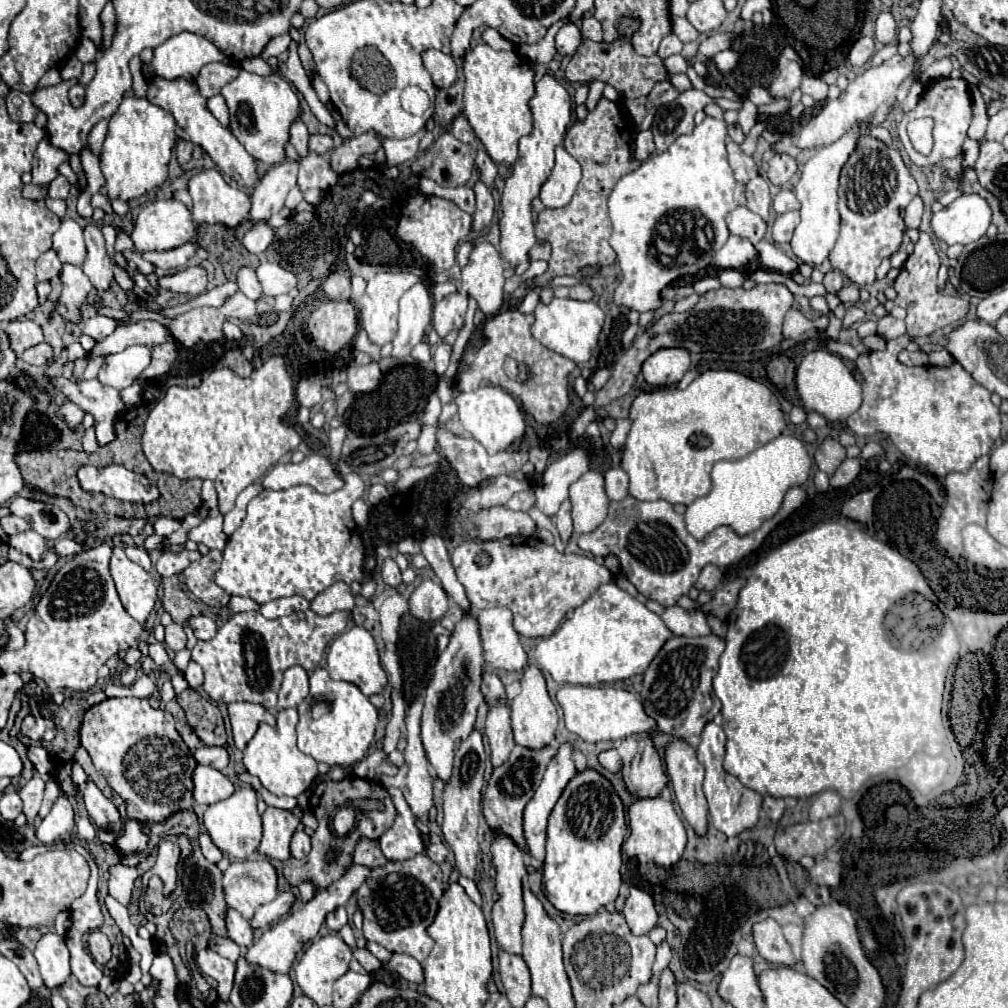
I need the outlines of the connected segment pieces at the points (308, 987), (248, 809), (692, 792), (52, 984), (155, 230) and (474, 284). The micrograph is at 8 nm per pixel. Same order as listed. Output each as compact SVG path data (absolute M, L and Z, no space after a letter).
M329 934L329 936L323 936L319 940L313 940L307 946L307 950L303 952L303 956L297 962L297 966L295 966L295 978L297 978L297 984L301 986L303 994L309 996L317 1006L331 1004L333 982L349 970L351 956L353 956L351 948L341 940L339 934Z
M237 788L227 800L215 802L207 808L203 824L213 844L229 858L245 860L249 858L261 842L261 816L257 812L257 794L253 788Z
M673 740L673 750L665 756L669 780L685 820L697 834L707 832L707 802L703 794L703 766L697 762L695 748L685 740Z
M57 932L43 934L33 954L39 962L41 978L49 990L57 990L69 980L69 950L63 936Z
M157 200L145 206L135 222L131 240L139 252L163 252L183 246L195 236L195 224L185 204L177 200Z
M481 242L469 256L469 264L461 270L463 288L475 298L479 310L485 316L495 316L503 304L505 262L493 244Z

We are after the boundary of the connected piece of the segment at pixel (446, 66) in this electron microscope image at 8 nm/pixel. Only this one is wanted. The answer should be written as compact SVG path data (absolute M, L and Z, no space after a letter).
M425 50L421 54L423 58L423 64L425 68L429 70L431 78L433 78L433 84L441 90L441 88L449 88L457 82L457 68L455 68L455 62L449 54L443 54L439 50Z

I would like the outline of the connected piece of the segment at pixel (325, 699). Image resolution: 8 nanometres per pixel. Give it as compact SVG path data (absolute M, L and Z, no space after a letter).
M325 668L309 674L309 694L297 706L297 746L303 754L329 766L353 766L361 762L373 742L377 728L377 710L369 698L351 682L331 680Z

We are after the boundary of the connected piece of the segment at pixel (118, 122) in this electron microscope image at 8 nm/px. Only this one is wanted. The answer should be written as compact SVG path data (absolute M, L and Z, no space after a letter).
M123 98L117 114L109 120L109 132L101 150L101 170L107 178L109 198L133 200L147 194L167 178L167 164L175 146L175 118L147 98Z

